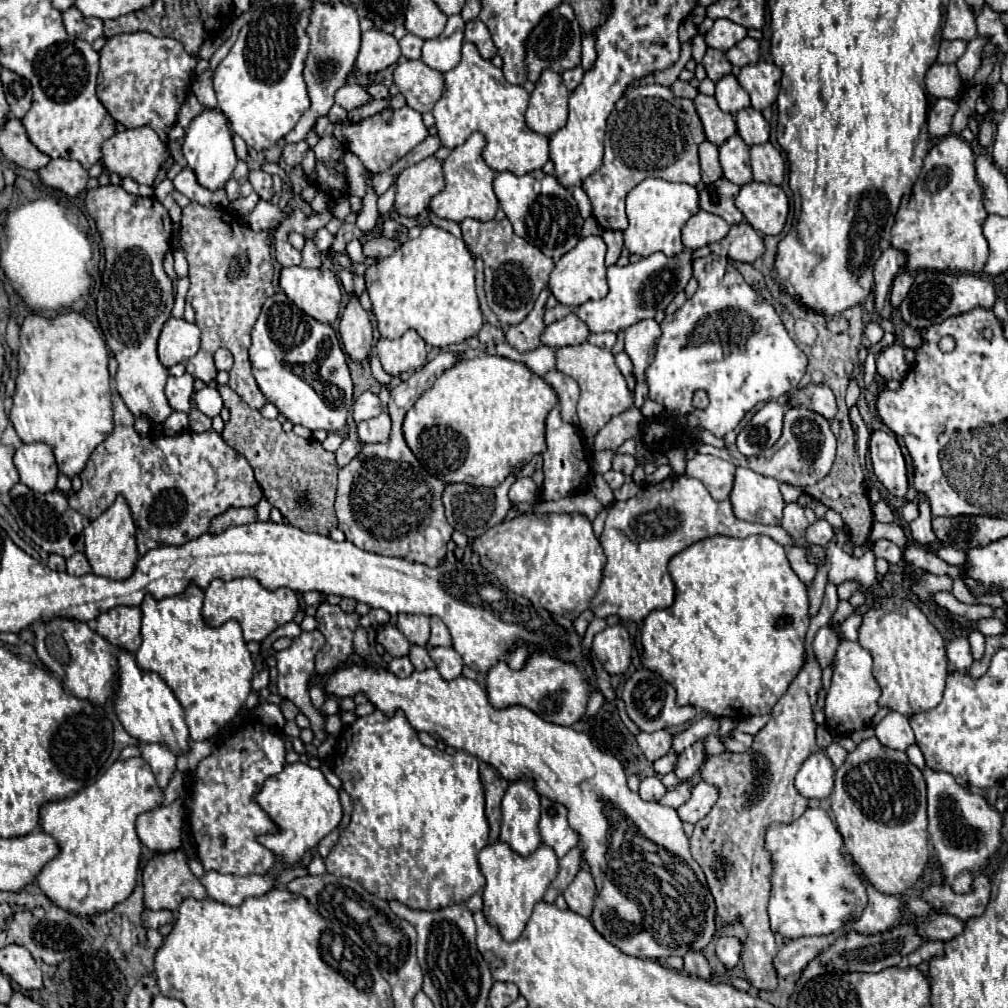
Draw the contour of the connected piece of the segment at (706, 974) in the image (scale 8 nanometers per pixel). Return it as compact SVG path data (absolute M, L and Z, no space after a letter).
M689 951L685 957L685 971L691 975L699 975L703 979L711 979L711 969L701 951Z

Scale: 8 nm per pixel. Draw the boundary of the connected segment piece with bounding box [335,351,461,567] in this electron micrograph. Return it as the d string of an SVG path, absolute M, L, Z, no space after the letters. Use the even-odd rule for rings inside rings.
M439 353L433 361L417 369L407 381L399 383L391 391L389 415L393 421L391 439L383 445L363 445L361 453L339 471L339 487L335 501L335 515L339 529L343 529L347 541L377 555L397 555L415 563L425 563L429 567L439 565L445 557L445 543L451 539L453 527L447 523L441 503L443 481L431 477L403 437L405 413L413 403L433 387L435 379L453 367L461 355Z

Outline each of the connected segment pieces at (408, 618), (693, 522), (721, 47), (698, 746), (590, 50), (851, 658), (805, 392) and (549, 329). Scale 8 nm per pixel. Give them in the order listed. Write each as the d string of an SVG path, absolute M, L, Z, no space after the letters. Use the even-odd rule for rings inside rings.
M399 613L397 629L407 637L411 645L425 647L429 641L429 617L427 615L409 615Z
M671 475L663 483L645 485L641 489L641 493L635 495L633 499L615 501L607 509L605 529L603 529L603 535L599 539L603 551L605 551L607 563L605 563L605 569L603 569L603 581L601 581L599 593L591 601L591 609L593 609L595 617L619 615L623 621L643 621L651 611L669 609L675 601L675 585L673 585L669 571L667 571L667 563L671 561L671 557L675 557L677 553L681 553L689 545L703 541L707 537L729 535L729 537L741 537L743 539L743 537L759 535L759 533L771 537L773 541L781 543L783 547L789 547L795 541L783 527L769 527L769 525L763 525L763 523L747 523L747 521L737 519L733 515L733 507L731 507L729 499L725 499L723 503L715 501L701 481L691 479L687 475Z
M717 19L713 29L705 35L705 41L709 47L727 53L733 45L737 45L745 37L747 37L745 27L737 27L737 23L729 21L729 19Z
M703 739L697 741L697 743L693 743L689 749L685 749L679 755L679 759L675 763L675 769L673 769L675 775L679 777L679 781L691 779L701 769L705 757L707 757L707 753L705 753L705 741Z
M585 33L583 35L583 61L581 61L581 67L583 69L589 69L595 61L595 47L593 47L595 39L591 37L591 33Z
M843 641L835 653L835 671L833 681L825 697L825 723L833 731L857 731L867 725L871 725L873 715L877 713L877 699L881 695L877 681L871 675L871 663L873 657L867 649L863 649L859 643Z
M807 385L805 389L801 389L799 393L795 393L789 401L791 405L803 405L809 407L813 411L817 411L819 415L823 415L827 421L831 421L837 415L837 403L835 403L835 395L829 387L825 385Z
M569 313L565 319L547 325L539 339L541 345L559 349L569 345L581 345L583 341L587 341L587 337L589 337L589 329L585 327L585 323L581 323L581 319L577 319L575 313Z

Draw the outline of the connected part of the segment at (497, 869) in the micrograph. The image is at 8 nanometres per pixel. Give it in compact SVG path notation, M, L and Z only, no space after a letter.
M495 841L479 853L479 859L481 873L487 879L483 889L483 913L491 925L501 929L505 941L517 941L525 931L533 905L543 899L545 889L557 877L557 855L549 845L541 843L529 857L521 857L507 843Z

